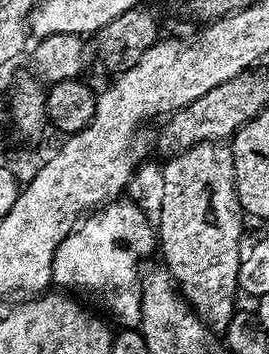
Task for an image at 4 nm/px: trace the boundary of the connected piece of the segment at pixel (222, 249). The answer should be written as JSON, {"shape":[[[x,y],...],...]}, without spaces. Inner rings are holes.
{"shape":[[[158,188],[163,267],[188,307],[206,327],[213,330],[222,330],[227,326],[237,307],[242,259],[240,231],[244,228],[245,217],[242,215],[238,194],[232,196],[232,190],[233,188]]]}

